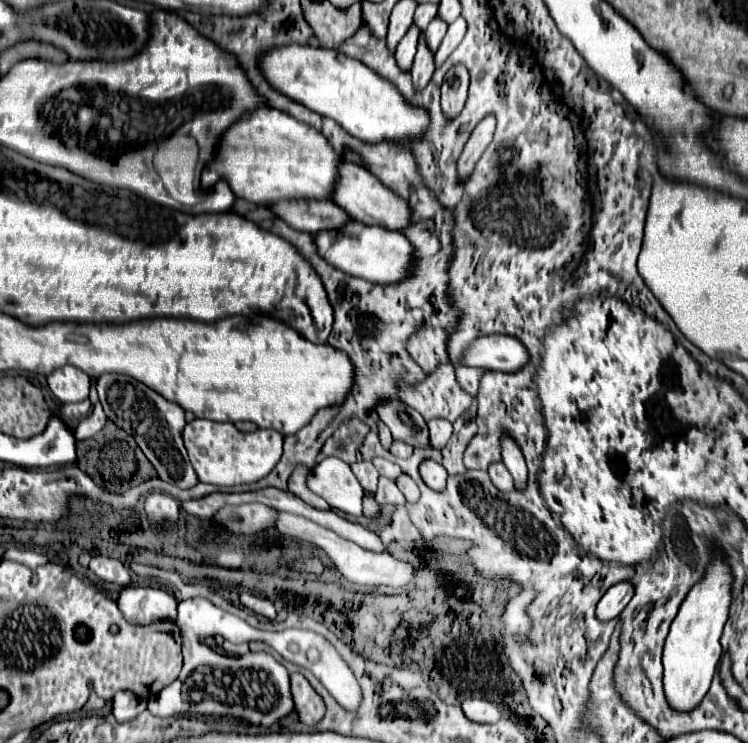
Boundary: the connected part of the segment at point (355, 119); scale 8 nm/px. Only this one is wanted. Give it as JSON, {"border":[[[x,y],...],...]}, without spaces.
{"border":[[[290,44],[264,52],[258,60],[258,68],[274,90],[320,116],[336,120],[358,140],[374,144],[394,140],[406,142],[420,138],[424,128],[428,128],[428,112],[412,108],[388,80],[380,78],[360,60],[348,58],[342,52]]]}

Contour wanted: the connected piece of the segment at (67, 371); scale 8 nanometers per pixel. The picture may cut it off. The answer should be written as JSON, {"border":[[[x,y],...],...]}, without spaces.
{"border":[[[62,366],[48,376],[48,386],[52,394],[64,404],[82,402],[88,398],[90,378],[74,366]]]}

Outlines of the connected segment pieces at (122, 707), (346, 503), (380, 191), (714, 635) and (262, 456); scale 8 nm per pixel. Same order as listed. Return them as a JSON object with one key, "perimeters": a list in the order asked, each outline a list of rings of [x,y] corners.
{"perimeters":[[[[118,692],[114,696],[114,710],[112,714],[116,716],[118,722],[126,722],[136,718],[140,712],[146,710],[146,698],[136,698],[134,692]]],[[[330,456],[318,462],[308,474],[308,488],[324,498],[332,508],[344,514],[362,516],[364,490],[350,466],[340,458]]],[[[342,160],[340,162],[340,176],[336,178],[336,196],[332,196],[332,202],[348,212],[352,220],[382,226],[388,230],[398,230],[408,226],[410,222],[410,210],[408,204],[404,204],[402,198],[398,198],[392,190],[388,190],[384,184],[378,182],[376,176],[366,172],[362,166]]],[[[722,560],[710,562],[706,570],[706,576],[688,592],[686,600],[682,602],[664,644],[664,696],[668,706],[672,706],[676,712],[690,712],[690,708],[700,704],[710,688],[722,654],[720,636],[728,620],[728,608],[732,600],[732,574],[728,564]]],[[[200,418],[188,422],[184,428],[184,444],[200,482],[216,486],[250,484],[264,478],[282,456],[282,440],[284,436],[276,430],[240,432],[230,422],[212,422]]]]}

